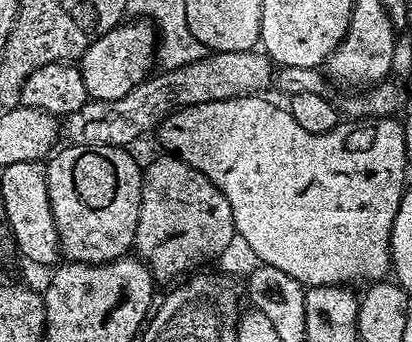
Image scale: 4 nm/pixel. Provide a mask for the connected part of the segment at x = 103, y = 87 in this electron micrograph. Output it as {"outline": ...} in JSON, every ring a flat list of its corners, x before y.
{"outline":[[147,19,128,20,107,34,96,37,84,51,81,68,88,98,96,101,121,99,121,95,129,95,129,91,146,81,156,65,157,30,154,24]]}

